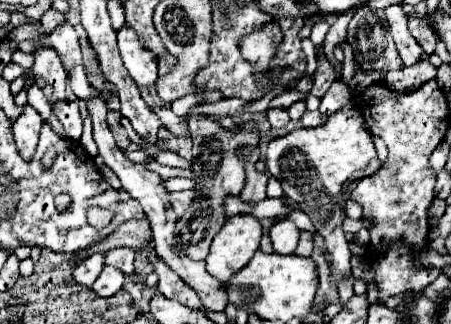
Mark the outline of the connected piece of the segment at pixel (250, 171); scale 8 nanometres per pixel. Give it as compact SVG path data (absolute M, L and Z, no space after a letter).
M255 150L253 156L251 156L251 160L247 162L247 182L245 182L245 188L241 192L241 198L249 200L249 202L263 200L265 198L265 188L267 188L267 174L257 172L253 168L253 164L257 160L259 160L259 150Z

